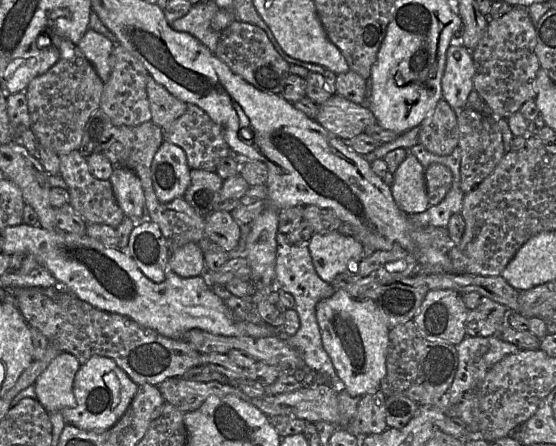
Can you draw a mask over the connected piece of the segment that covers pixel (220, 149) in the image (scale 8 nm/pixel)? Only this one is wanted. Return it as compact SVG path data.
M188 104L185 113L171 126L164 129L164 139L183 149L187 164L191 169L215 172L221 161L232 155L232 151L225 140L223 128L194 104Z

